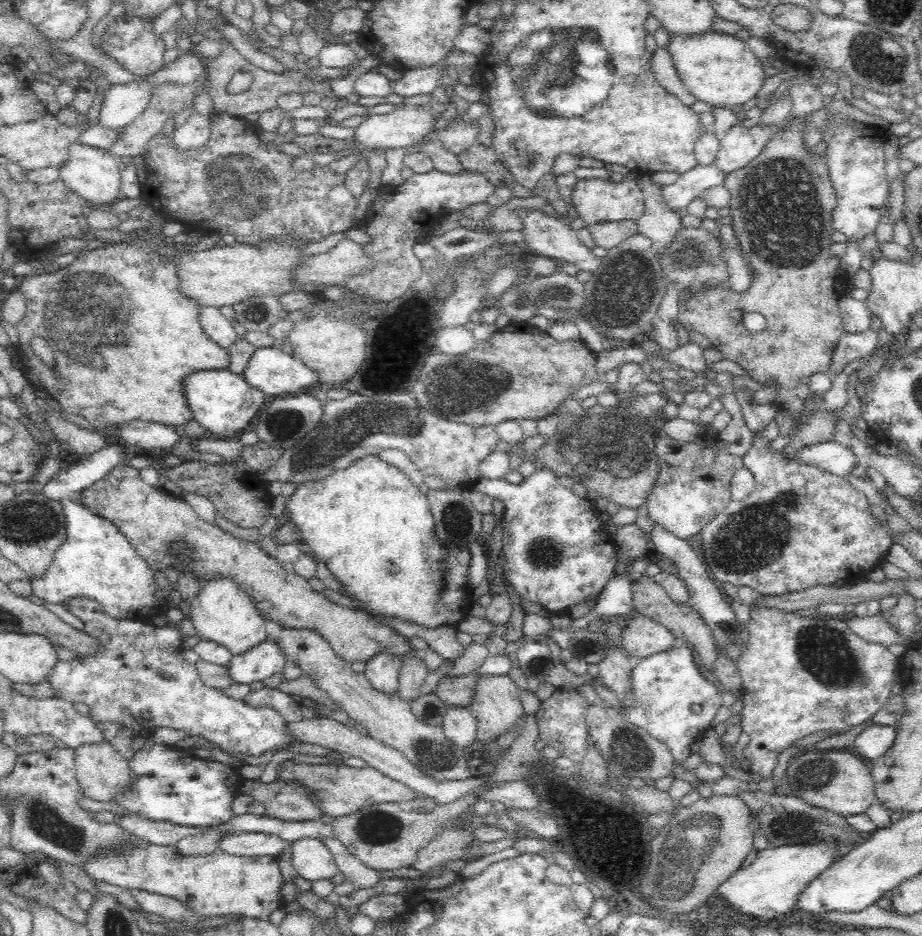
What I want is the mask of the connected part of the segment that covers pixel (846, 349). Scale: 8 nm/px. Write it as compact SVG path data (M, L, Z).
M871 327L858 334L843 334L832 355L831 372L842 372L842 368L854 358L864 360L878 344L878 332Z

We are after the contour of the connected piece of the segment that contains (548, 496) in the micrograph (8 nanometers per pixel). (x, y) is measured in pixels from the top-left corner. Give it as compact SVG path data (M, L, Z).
M542 466L520 483L510 483L505 479L490 480L480 477L471 487L500 499L504 503L502 518L503 554L506 558L505 575L516 589L522 601L542 605L552 614L568 611L570 607L582 603L586 598L602 593L606 581L616 574L616 550L614 538L598 517L594 497L580 498L559 481L559 475L551 468Z

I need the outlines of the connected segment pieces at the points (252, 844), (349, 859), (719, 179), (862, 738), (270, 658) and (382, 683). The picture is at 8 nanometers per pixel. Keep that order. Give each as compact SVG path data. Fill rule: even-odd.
M259 832L230 833L222 836L218 849L236 856L274 856L282 850L288 850L291 842L272 835Z
M322 837L322 842L333 854L339 873L346 880L355 884L358 889L371 889L382 882L382 874L378 870L366 866L356 855L352 854L338 839Z
M714 163L710 166L697 165L682 174L674 184L662 186L662 197L666 205L680 212L687 208L704 189L724 185L726 176L727 174L718 169Z
M874 724L865 728L856 738L854 752L867 762L882 756L894 746L898 736L897 726Z
M267 638L247 652L234 655L227 668L233 682L248 684L283 673L286 664L288 659L282 647L275 640Z
M385 649L366 661L365 676L374 688L386 694L394 694L399 687L399 667L396 657Z

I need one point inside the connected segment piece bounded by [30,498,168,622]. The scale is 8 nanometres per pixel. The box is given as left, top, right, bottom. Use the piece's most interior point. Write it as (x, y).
(94, 560)

